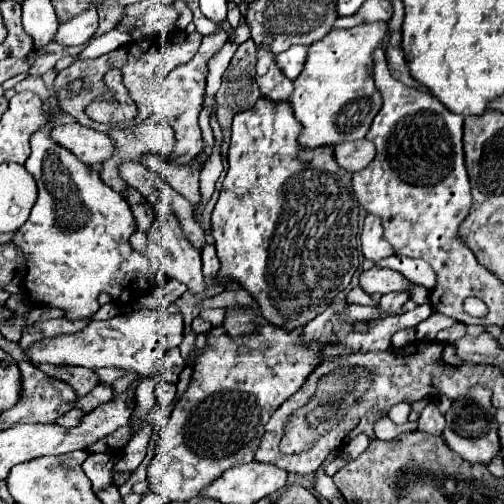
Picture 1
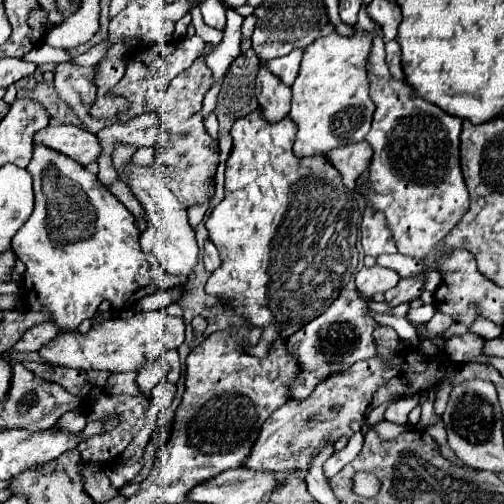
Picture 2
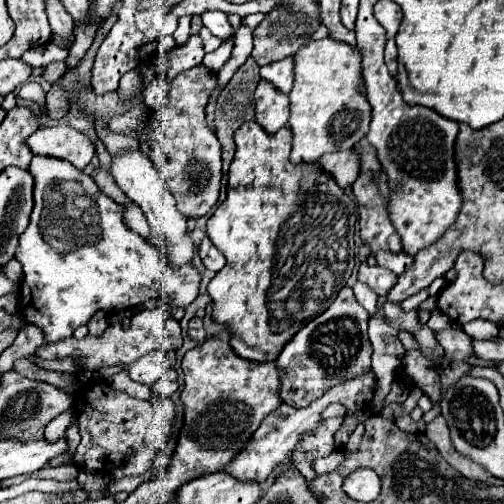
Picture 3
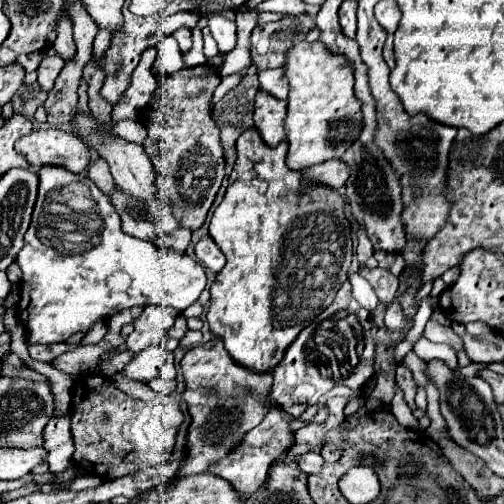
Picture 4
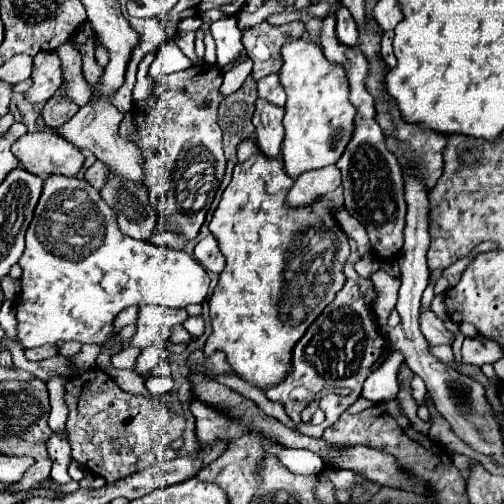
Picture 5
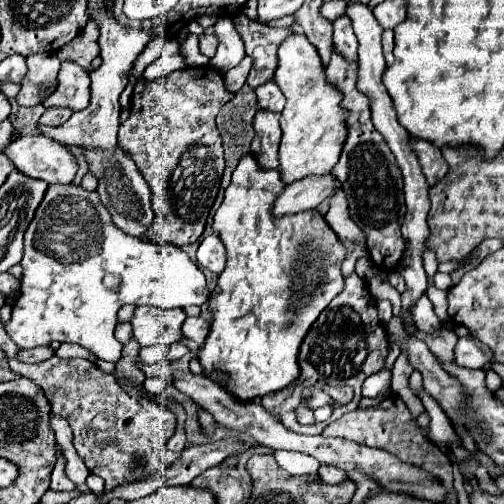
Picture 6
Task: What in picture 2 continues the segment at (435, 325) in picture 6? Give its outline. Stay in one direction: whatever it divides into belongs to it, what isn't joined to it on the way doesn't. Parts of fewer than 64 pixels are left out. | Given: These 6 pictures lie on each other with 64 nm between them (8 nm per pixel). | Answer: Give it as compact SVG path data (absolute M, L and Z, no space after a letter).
M466 332L462 336L452 334L444 340L444 348L446 348L446 356L452 362L472 362L474 358L482 356L480 354L480 344L484 344L484 340L472 332Z

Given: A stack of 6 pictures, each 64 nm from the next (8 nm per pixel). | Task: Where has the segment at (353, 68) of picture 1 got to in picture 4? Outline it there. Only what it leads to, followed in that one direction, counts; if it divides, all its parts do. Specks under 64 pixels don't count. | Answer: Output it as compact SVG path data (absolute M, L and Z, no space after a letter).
M298 42L286 52L286 78L290 84L288 92L288 116L284 120L286 126L286 142L288 142L288 156L286 164L290 170L304 170L312 164L322 164L332 158L340 158L346 148L356 140L360 134L360 102L354 96L354 80L352 80L352 68L348 68L348 60L344 56L332 56L324 44L320 42Z

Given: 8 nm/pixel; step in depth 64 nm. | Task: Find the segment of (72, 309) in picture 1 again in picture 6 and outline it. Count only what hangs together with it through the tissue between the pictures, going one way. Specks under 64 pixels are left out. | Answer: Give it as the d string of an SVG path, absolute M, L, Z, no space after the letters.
M52 184L46 190L42 204L24 234L24 258L20 264L24 268L22 290L12 308L10 322L4 324L4 330L18 344L18 348L48 346L54 340L62 344L80 344L94 352L100 360L112 364L116 364L122 356L122 344L114 338L114 328L118 322L116 312L124 304L186 308L192 304L202 306L210 296L202 270L182 248L124 234L112 224L112 218L104 204L100 204L96 192L88 192L74 184Z

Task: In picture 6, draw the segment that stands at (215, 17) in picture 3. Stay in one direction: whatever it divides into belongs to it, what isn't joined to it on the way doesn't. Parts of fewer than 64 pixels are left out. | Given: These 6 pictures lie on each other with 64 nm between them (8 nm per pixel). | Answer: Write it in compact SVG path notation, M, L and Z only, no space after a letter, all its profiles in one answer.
M220 18L214 24L214 30L216 30L216 36L220 38L220 46L216 50L216 56L210 60L210 66L224 74L230 68L234 68L246 56L246 52L230 18Z

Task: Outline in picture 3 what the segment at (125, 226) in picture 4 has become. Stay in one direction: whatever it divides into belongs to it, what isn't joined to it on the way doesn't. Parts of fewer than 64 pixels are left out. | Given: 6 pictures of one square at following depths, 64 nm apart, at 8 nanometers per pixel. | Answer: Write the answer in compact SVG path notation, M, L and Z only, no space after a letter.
M130 202L130 204L124 206L124 224L132 232L140 234L142 238L150 238L150 224L148 224L144 212L134 202Z

